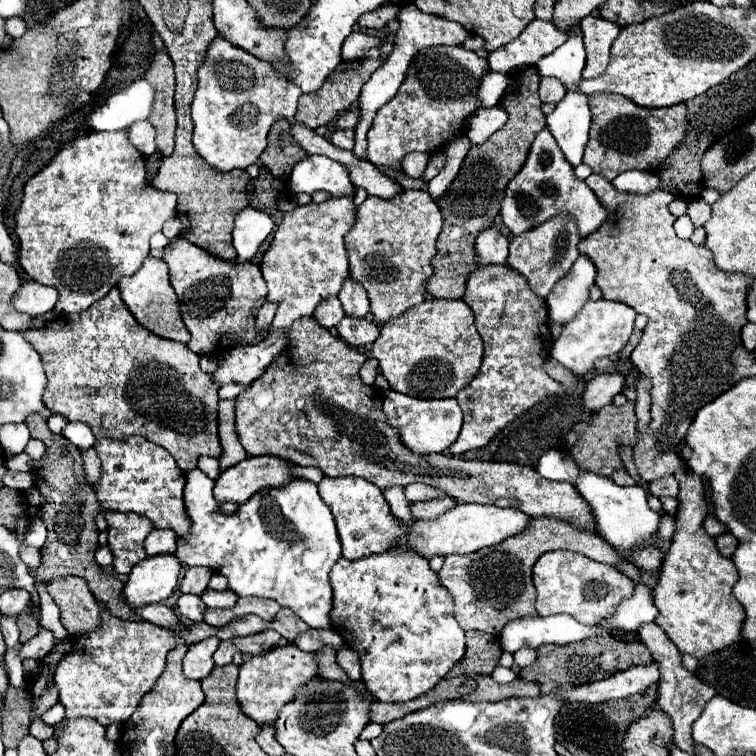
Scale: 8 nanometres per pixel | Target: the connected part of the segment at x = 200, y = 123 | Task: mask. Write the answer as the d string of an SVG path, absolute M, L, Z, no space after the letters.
M217 36L209 50L205 64L197 72L197 92L191 104L191 118L195 124L193 146L197 154L217 172L251 166L267 146L267 132L279 116L291 120L297 110L301 88L279 76L269 62L225 42Z

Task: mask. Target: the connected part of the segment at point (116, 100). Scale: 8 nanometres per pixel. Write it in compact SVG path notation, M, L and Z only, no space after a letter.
M139 78L125 90L107 98L105 104L93 108L85 122L93 130L123 130L137 120L147 120L153 104L153 86Z

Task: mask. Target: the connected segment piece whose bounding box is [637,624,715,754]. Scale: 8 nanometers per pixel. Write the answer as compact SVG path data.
M645 624L645 626L639 628L637 634L639 634L641 642L649 648L653 660L657 660L657 664L659 664L661 678L659 678L659 682L657 682L657 692L659 692L657 704L659 704L659 708L661 708L663 712L667 712L667 714L671 716L671 720L673 720L673 728L675 728L675 738L673 738L673 742L675 742L677 748L681 748L681 750L693 754L695 742L693 742L693 738L691 738L691 724L701 716L703 706L707 704L709 698L713 698L715 690L713 690L711 686L703 684L695 674L691 674L691 672L687 672L687 670L683 668L683 664L681 664L681 654L679 654L679 650L677 650L677 646L665 636L665 632L663 632L657 624Z

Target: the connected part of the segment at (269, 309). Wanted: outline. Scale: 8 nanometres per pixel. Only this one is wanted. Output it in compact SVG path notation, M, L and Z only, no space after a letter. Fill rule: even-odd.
M269 300L259 308L259 312L257 312L257 328L259 328L259 330L271 326L271 320L273 320L273 316L275 316L275 310L277 310L277 304L273 304L273 302L269 302Z

